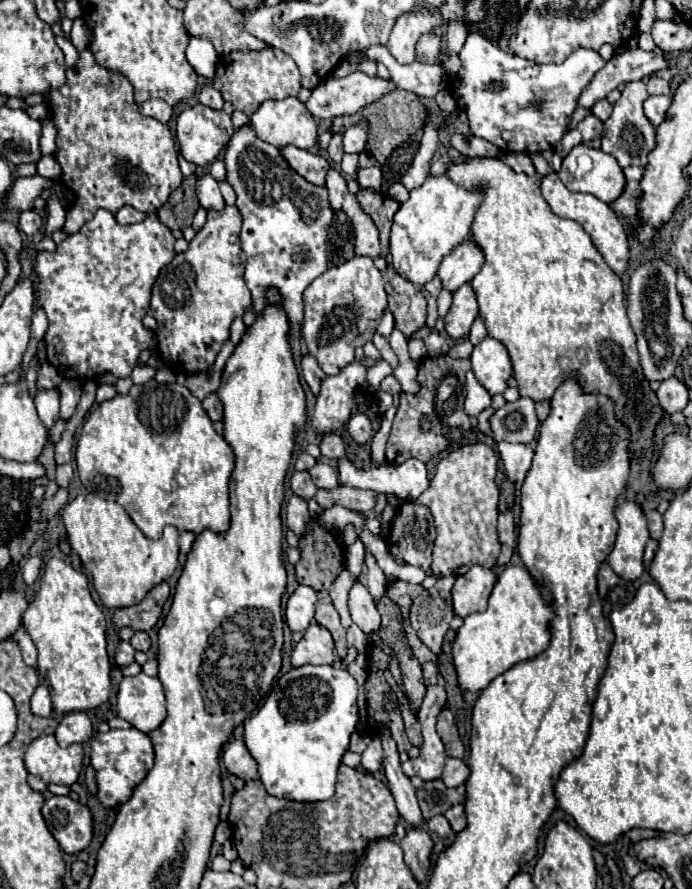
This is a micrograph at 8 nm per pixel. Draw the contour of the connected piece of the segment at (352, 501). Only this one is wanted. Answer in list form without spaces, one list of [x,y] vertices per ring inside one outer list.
[[[342,485],[333,490],[318,489],[315,496],[317,503],[325,510],[332,505],[340,505],[353,512],[369,512],[375,506],[375,492]]]

